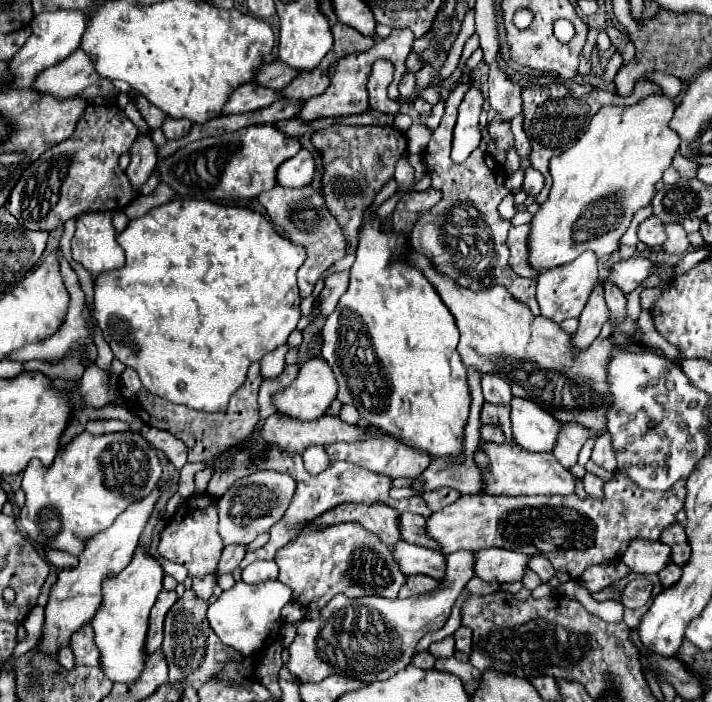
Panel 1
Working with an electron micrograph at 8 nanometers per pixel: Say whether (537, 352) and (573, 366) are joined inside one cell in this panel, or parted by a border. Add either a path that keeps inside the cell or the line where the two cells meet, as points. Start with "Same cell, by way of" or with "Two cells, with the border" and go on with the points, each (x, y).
Same cell, by way of (572, 371)

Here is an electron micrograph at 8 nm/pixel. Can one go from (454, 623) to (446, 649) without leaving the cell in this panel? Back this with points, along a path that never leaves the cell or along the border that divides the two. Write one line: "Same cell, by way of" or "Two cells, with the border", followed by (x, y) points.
Two cells, with the border (429, 650), (429, 647), (433, 643), (442, 641), (447, 637), (453, 636)

